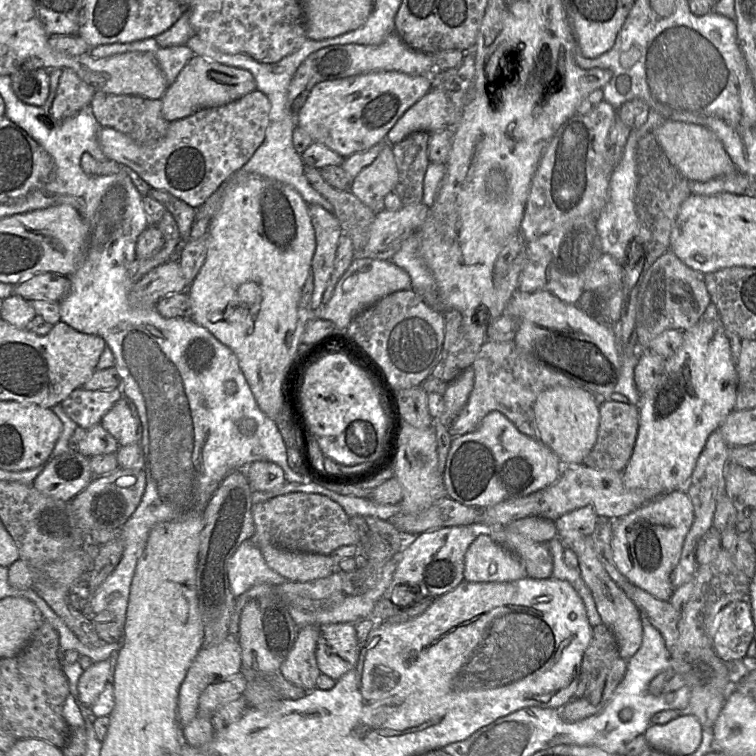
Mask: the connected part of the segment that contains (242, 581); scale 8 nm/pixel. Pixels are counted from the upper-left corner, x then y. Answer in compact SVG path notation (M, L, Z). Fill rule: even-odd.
M251 538L244 540L229 558L227 574L235 598L258 584L278 585L289 581L267 565Z

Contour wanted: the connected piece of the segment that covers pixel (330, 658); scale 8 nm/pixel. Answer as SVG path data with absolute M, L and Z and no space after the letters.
M353 623L319 626L316 660L322 674L338 681L359 659L360 644Z

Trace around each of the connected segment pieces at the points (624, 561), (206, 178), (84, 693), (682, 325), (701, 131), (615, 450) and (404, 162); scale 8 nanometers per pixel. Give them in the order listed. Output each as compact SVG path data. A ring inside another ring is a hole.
M674 490L614 519L611 548L613 561L625 578L661 601L669 601L675 589L670 575L677 566L685 537L693 523L694 510L685 490Z
M255 89L241 98L219 107L203 108L191 115L169 122L166 134L154 141L141 144L110 127L101 126L98 141L104 155L134 170L151 188L165 190L193 208L201 206L216 188L228 180L252 157L261 145L270 119L267 96Z
M110 659L94 663L79 679L78 700L91 708L98 696L110 682Z
M670 249L662 254L645 274L638 292L635 345L636 357L649 349L650 342L669 329L686 331L704 316L711 299L705 276L681 261Z
M665 119L652 131L652 134L669 161L688 181L708 181L739 171L722 142L713 131L705 126Z
M612 400L601 402L597 440L583 460L583 464L595 469L623 472L632 456L638 428L639 409L637 406Z
M418 131L392 145L398 170L398 182L394 191L402 205L422 202L423 178L429 163L427 147L430 133Z

